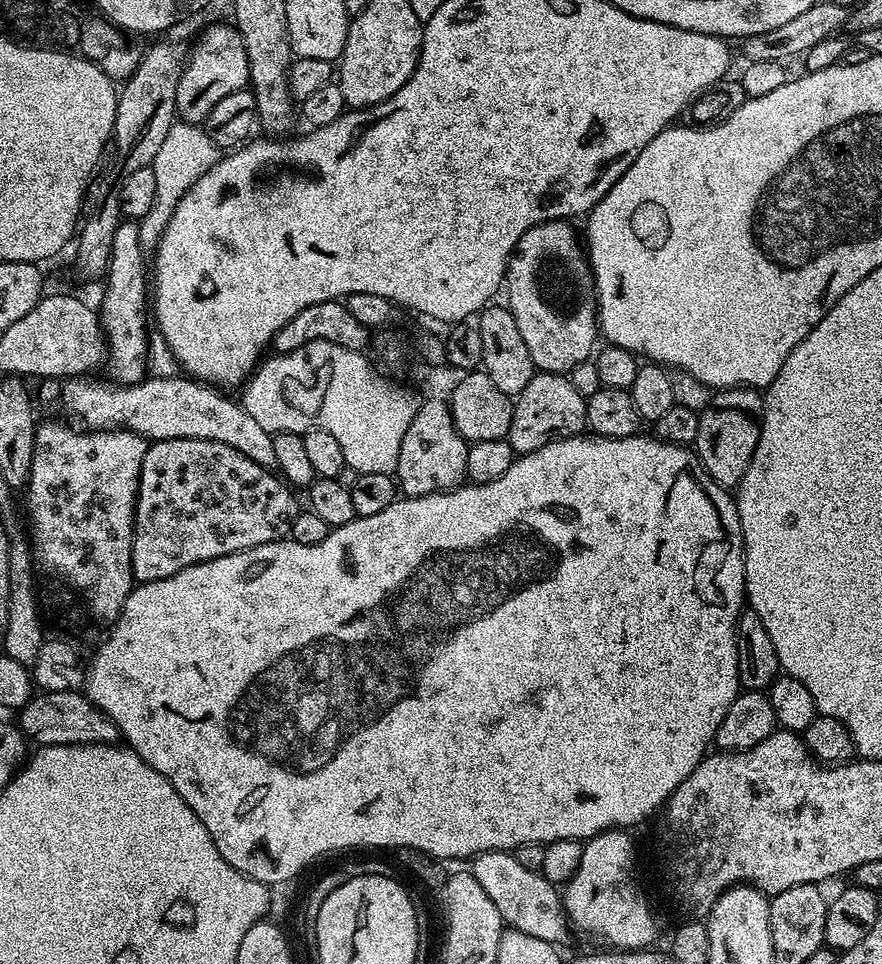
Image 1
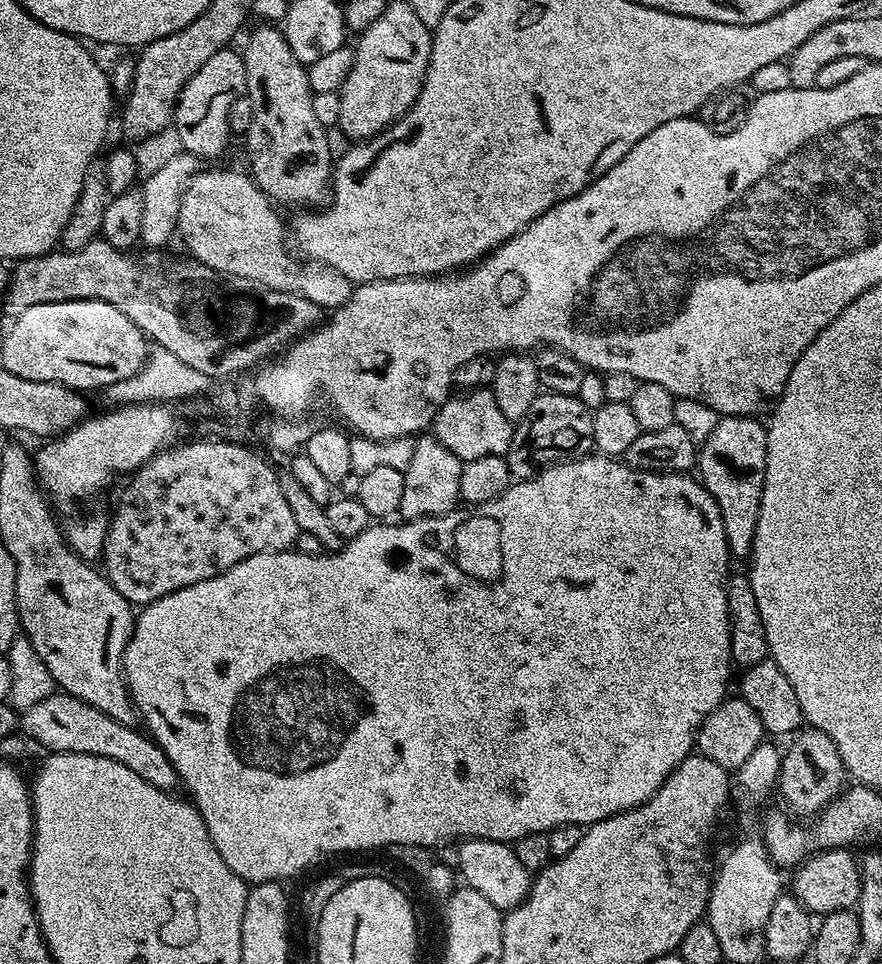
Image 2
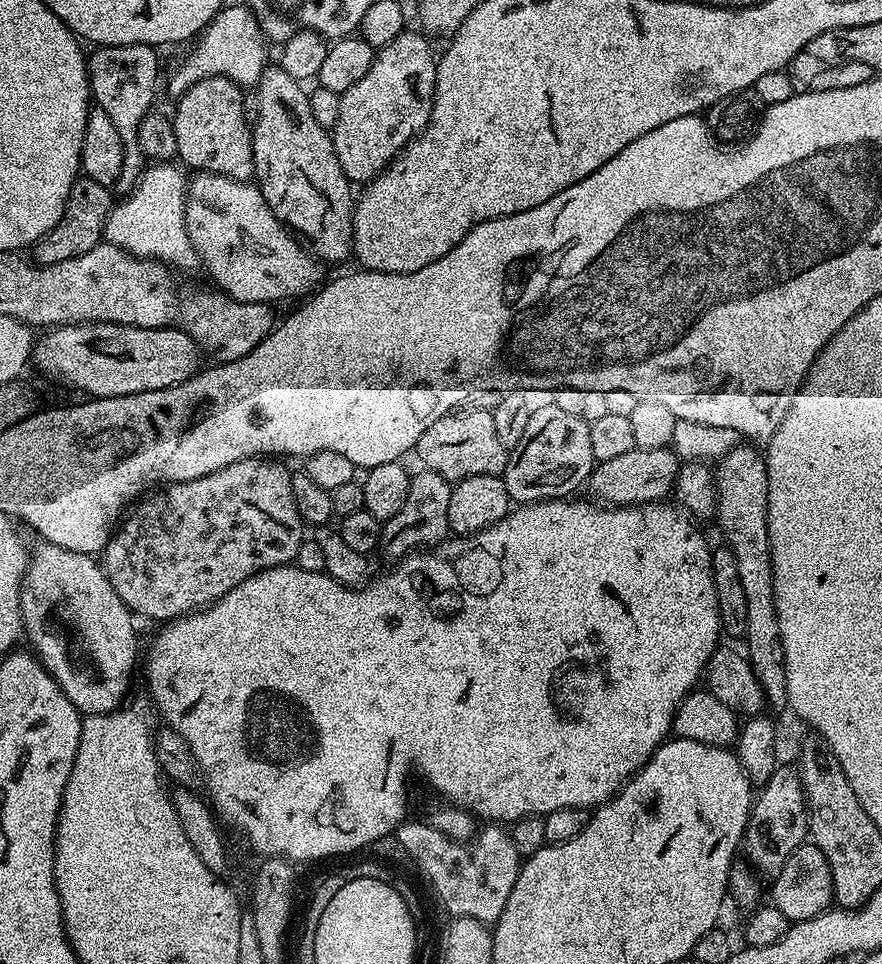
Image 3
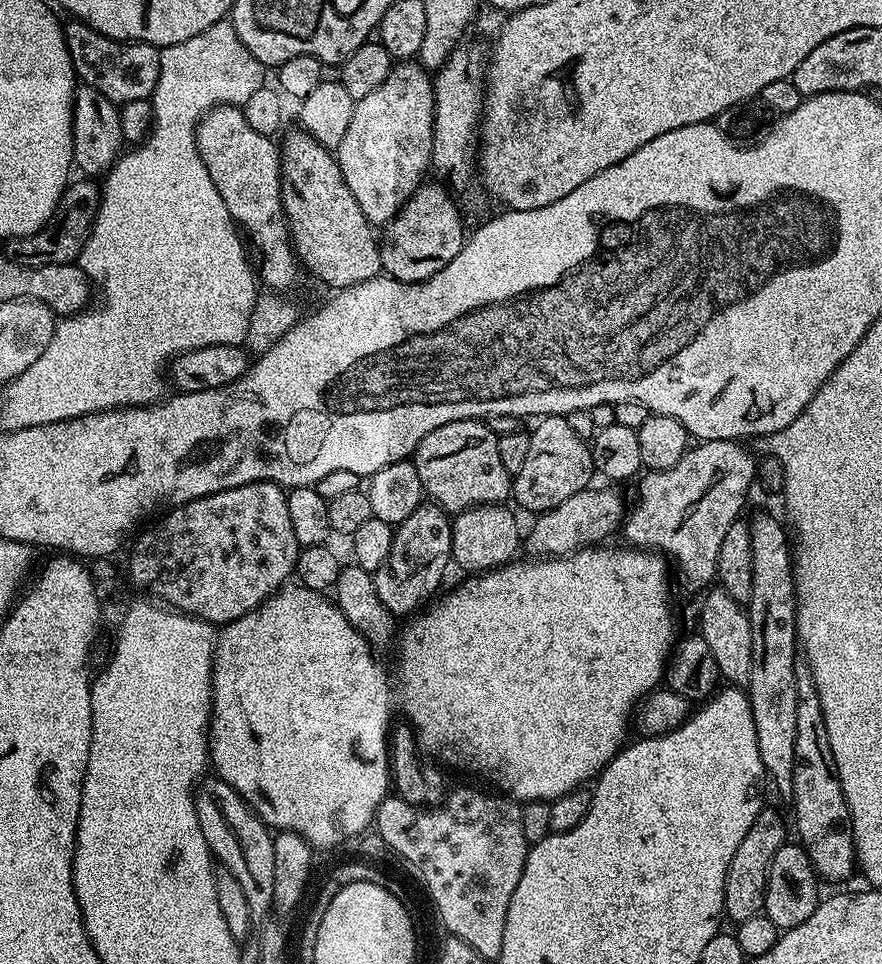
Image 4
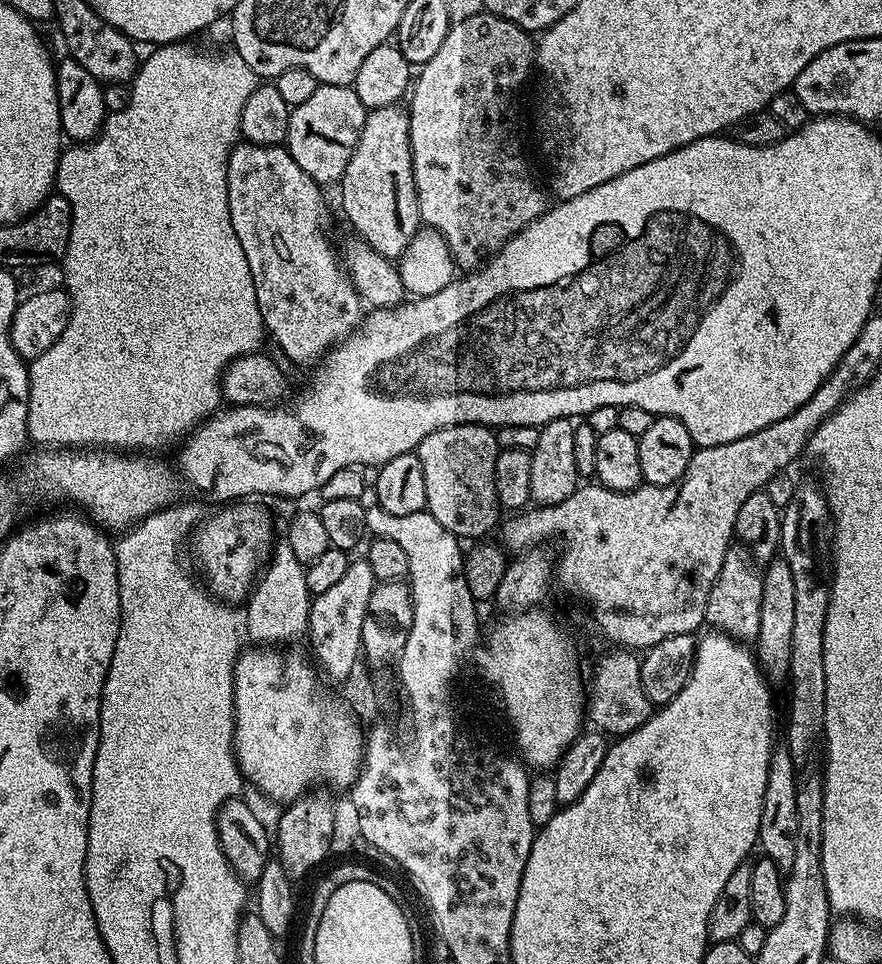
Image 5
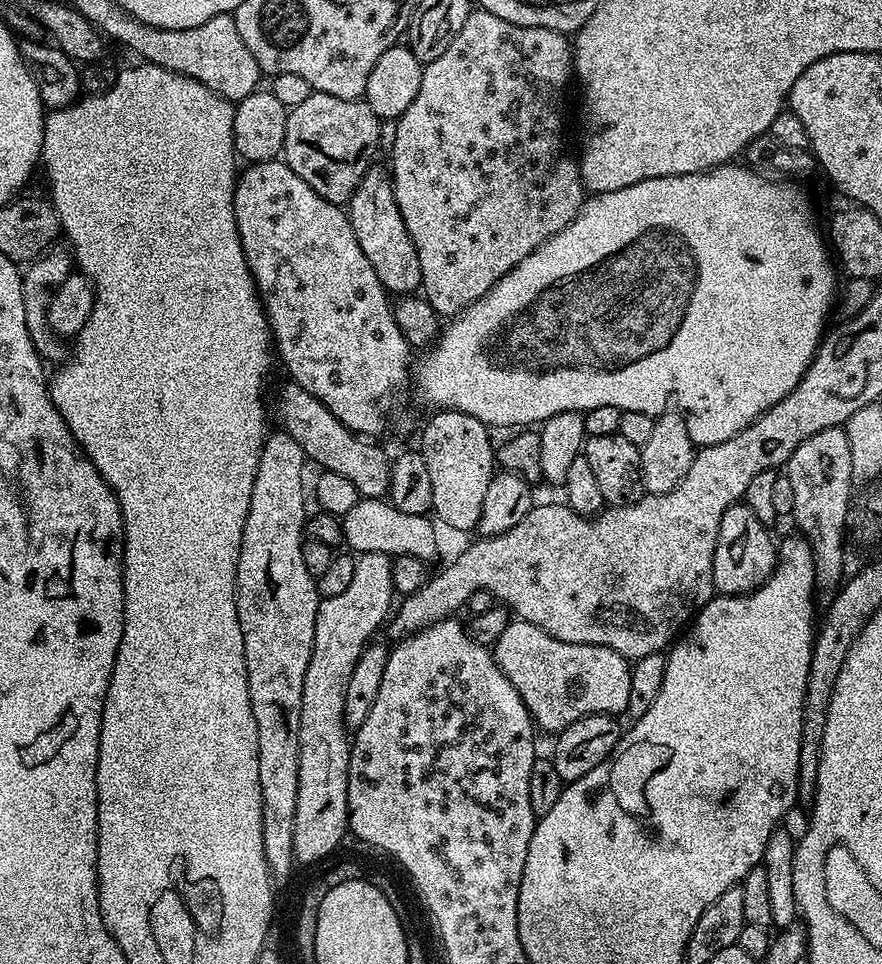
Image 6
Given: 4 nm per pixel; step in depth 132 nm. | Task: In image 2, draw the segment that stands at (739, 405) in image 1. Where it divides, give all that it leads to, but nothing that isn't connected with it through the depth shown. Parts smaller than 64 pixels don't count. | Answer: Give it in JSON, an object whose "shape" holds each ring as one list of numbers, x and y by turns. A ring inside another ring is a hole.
{"shape":[[721,416,714,430,710,430,710,438,698,448,698,476,720,508,728,550,733,557,748,558,752,554,766,470,768,429,760,423,755,416]]}

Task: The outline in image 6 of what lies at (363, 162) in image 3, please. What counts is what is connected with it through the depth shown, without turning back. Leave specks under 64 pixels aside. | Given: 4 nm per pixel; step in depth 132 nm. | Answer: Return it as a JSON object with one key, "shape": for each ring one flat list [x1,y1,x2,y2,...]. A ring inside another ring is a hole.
{"shape":[[369,167,367,174,358,182,354,194,348,199,348,221,352,223,354,238,358,238,362,254,370,258,370,266,374,266,384,291,389,294,397,292,395,295,403,298,421,291,422,270,418,266,416,247,406,230,406,222,402,222,402,214,394,198,391,175,385,169,383,172,376,167]]}

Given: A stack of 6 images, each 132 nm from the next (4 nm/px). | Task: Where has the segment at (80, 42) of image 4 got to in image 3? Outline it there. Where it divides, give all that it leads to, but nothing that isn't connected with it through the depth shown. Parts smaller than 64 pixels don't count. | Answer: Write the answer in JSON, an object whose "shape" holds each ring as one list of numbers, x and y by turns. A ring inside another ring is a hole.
{"shape":[[123,44,122,46,96,46,91,49,88,62,88,90,95,107,106,110,110,122,118,129,124,147,122,174,118,174,114,188,117,193,128,194,136,187,146,167,146,157,139,145,138,130,142,120,153,111,156,83,160,80,160,60,151,44]]}

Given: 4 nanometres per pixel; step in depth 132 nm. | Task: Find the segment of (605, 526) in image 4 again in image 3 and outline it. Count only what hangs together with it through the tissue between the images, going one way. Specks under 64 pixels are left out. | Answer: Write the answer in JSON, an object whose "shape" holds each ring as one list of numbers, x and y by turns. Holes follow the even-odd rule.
{"shape":[[671,447,658,450,635,448,620,457,610,458,607,462,598,462,589,476,588,490,597,501,608,506,635,507,642,504,657,503,673,491,676,476,682,462]]}

